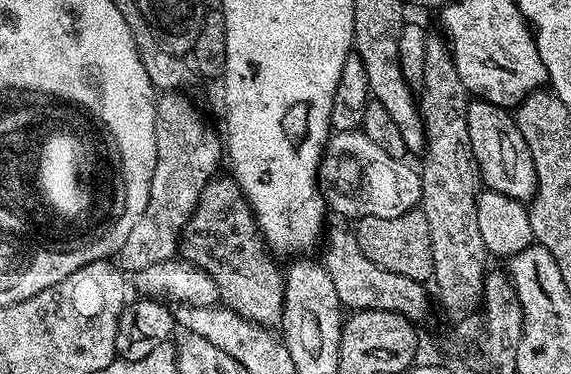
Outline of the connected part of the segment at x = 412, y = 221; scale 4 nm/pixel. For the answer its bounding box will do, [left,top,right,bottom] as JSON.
[354,209,433,284]

